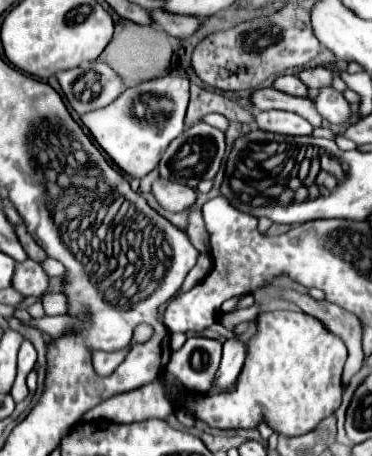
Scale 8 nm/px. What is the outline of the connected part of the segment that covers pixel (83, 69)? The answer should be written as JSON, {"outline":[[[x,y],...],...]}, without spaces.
{"outline":[[[91,62],[73,70],[59,72],[57,80],[77,114],[107,106],[123,90],[121,78],[105,62]]]}

